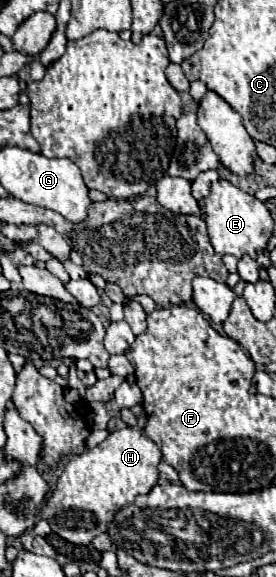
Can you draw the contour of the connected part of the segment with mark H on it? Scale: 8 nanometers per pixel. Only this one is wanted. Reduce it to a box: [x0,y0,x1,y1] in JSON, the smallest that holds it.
[42,426,160,544]

